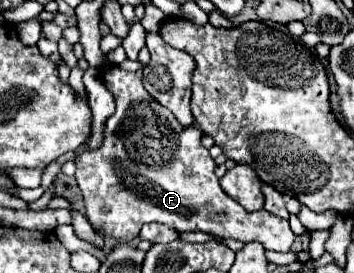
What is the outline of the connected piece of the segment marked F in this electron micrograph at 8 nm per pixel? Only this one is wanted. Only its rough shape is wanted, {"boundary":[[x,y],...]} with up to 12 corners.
{"boundary":[[101,69],[115,95],[103,143],[77,155],[93,229],[143,223],[289,251],[287,219],[219,187],[201,131],[141,73]]}

